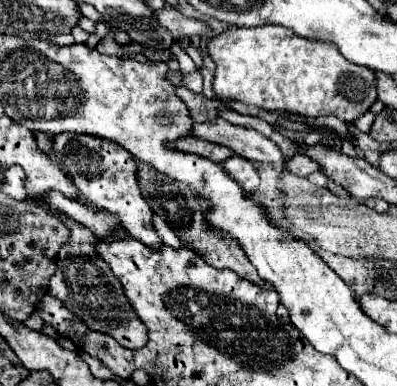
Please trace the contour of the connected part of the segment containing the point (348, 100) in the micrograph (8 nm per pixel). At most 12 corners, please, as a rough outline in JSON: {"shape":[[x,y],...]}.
{"shape":[[282,25],[208,39],[214,91],[348,123],[372,69]]}

